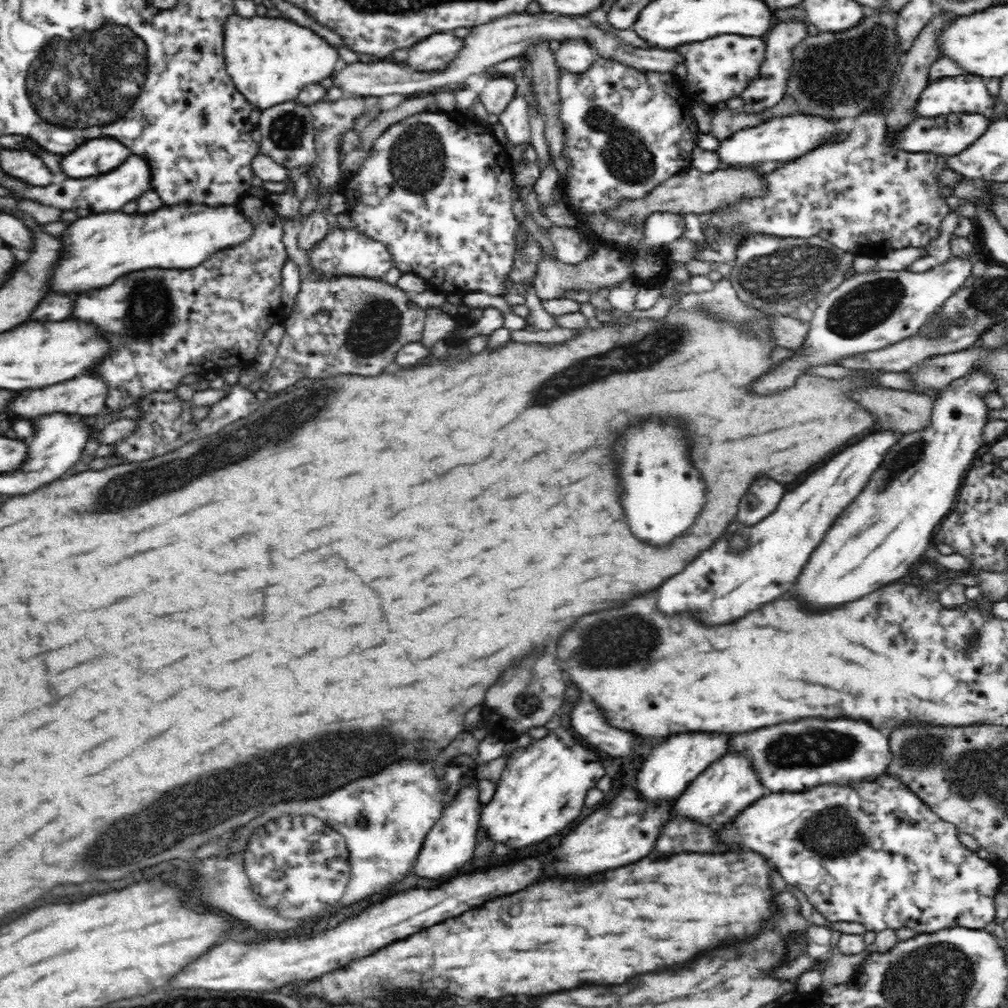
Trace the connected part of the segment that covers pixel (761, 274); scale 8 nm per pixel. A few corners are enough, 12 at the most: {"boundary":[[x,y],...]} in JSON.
{"boundary":[[748,235],[731,285],[789,315],[848,278],[855,254],[820,235]]}

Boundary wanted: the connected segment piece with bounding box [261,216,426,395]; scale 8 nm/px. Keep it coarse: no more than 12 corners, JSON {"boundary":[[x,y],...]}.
{"boundary":[[308,276],[262,389],[376,376],[422,341],[426,315],[386,281]]}

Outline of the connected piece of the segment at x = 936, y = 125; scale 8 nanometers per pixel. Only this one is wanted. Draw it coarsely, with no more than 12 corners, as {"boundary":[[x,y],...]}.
{"boundary":[[979,114],[914,118],[887,130],[898,151],[964,152],[989,128]]}

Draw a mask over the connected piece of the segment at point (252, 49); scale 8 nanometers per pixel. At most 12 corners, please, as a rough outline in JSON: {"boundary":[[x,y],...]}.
{"boundary":[[278,17],[226,26],[225,70],[252,109],[334,72],[338,53]]}

